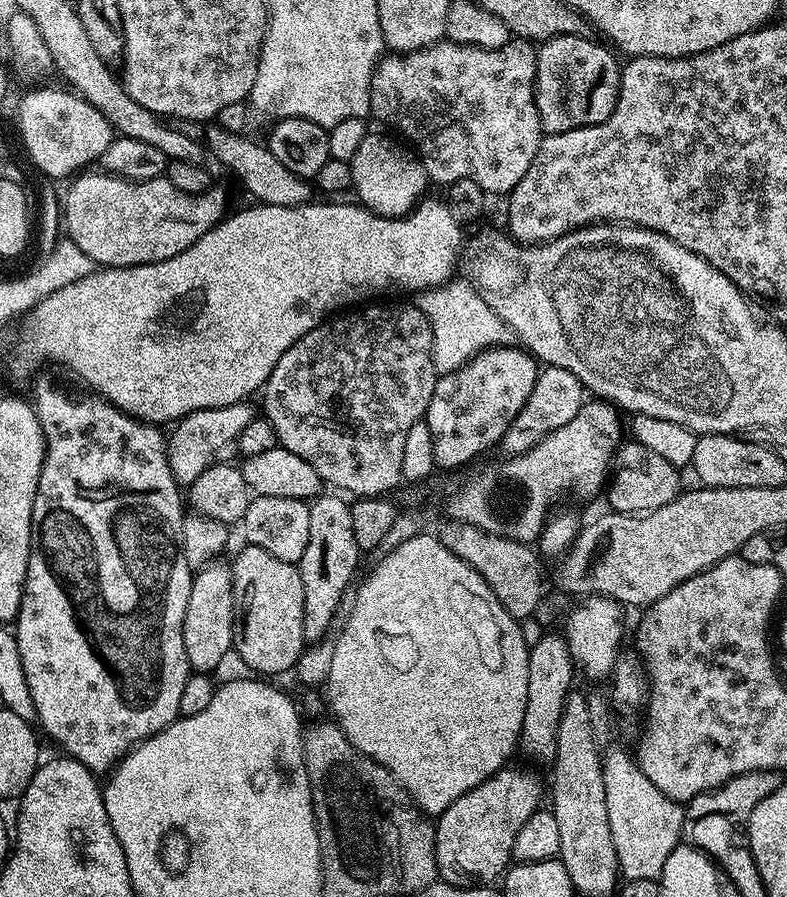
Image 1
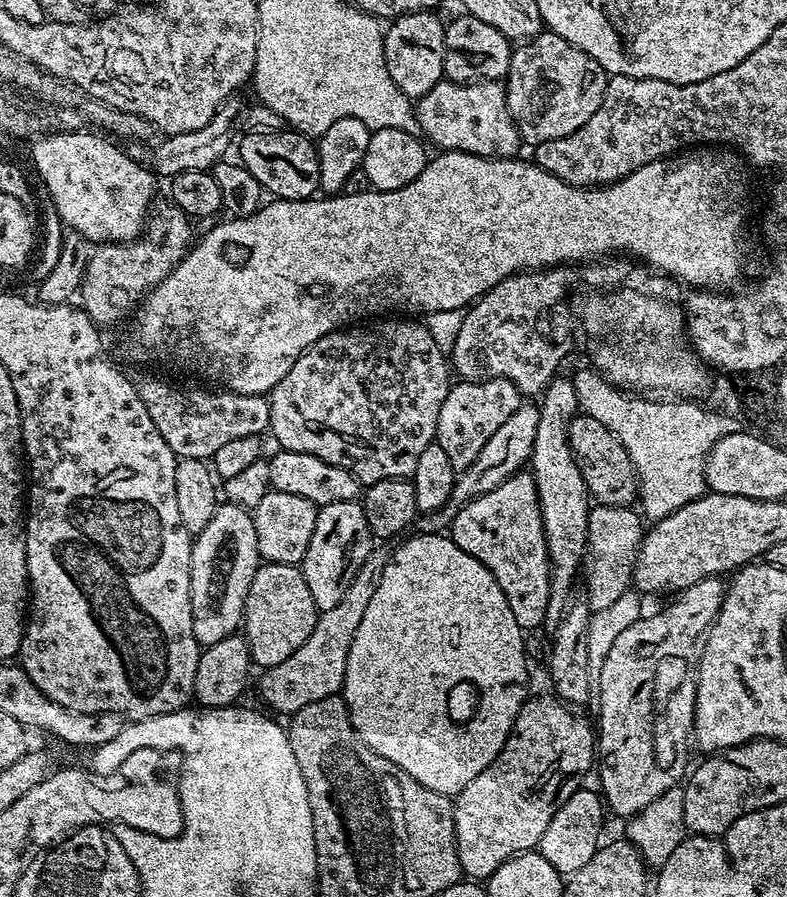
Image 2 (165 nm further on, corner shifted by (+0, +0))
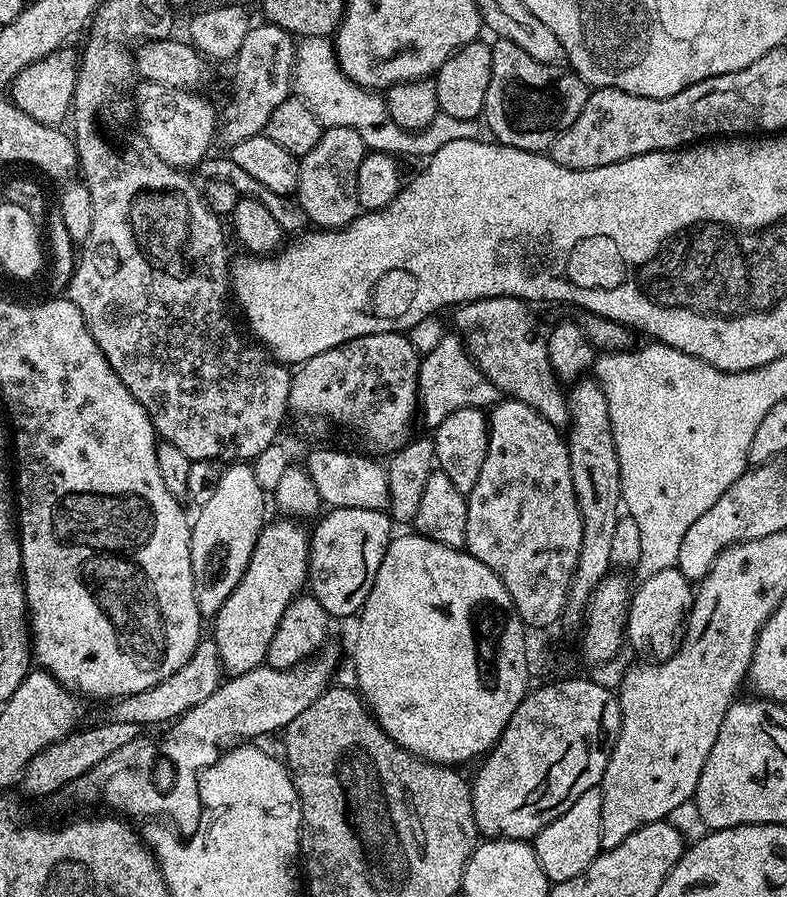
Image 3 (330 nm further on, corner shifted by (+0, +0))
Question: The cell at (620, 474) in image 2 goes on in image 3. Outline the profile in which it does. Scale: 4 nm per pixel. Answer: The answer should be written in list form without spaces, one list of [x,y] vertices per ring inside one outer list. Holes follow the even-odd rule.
[[[499,296],[461,304],[455,309],[456,328],[476,368],[505,397],[521,400],[542,414],[555,428],[568,427],[568,399],[552,373],[548,345],[536,329],[536,320],[527,303],[513,296]]]

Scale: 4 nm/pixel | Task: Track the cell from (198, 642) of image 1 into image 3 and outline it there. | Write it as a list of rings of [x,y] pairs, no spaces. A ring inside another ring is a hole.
[[[232,462],[221,471],[218,490],[210,502],[198,508],[191,521],[190,566],[194,574],[194,602],[201,617],[215,617],[242,582],[242,574],[250,566],[254,546],[266,523],[264,500],[266,494],[258,486],[258,478],[254,478],[251,463]]]

